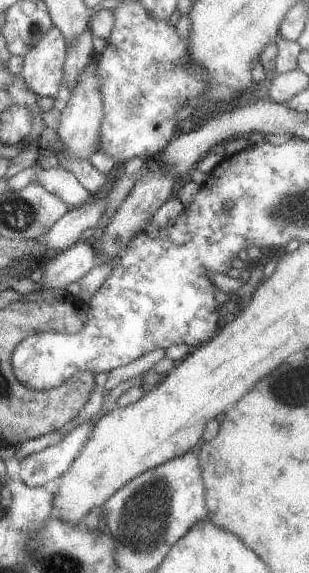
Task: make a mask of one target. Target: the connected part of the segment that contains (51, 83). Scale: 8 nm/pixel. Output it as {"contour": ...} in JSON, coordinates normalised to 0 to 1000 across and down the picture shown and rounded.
{"contour":[[[175,47],[104,79],[71,99],[71,113],[52,129],[84,145],[84,152],[136,169],[175,169],[201,134],[214,75],[194,54]]]}

